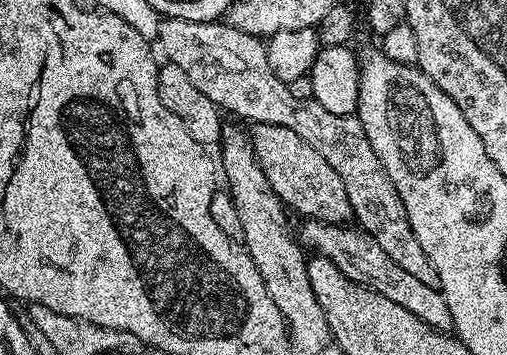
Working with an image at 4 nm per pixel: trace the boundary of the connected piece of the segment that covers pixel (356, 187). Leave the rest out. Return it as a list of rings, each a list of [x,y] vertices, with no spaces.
[[[167,18],[159,25],[157,44],[158,47],[163,47],[163,52],[167,55],[166,59],[172,64],[181,66],[189,82],[193,82],[193,86],[197,86],[197,90],[201,90],[201,94],[205,94],[205,98],[209,98],[209,102],[216,104],[224,113],[232,112],[233,115],[240,116],[235,118],[243,122],[251,120],[252,125],[285,126],[293,130],[293,134],[305,138],[305,142],[309,142],[309,146],[313,146],[317,154],[321,154],[321,158],[325,158],[325,162],[329,162],[329,166],[333,166],[333,170],[341,174],[341,182],[345,182],[345,194],[349,194],[351,214],[357,221],[358,227],[368,232],[381,246],[381,250],[385,250],[385,254],[389,254],[389,258],[393,258],[397,266],[413,274],[413,278],[425,282],[425,286],[438,285],[437,270],[433,270],[433,262],[425,258],[425,250],[421,250],[421,242],[417,242],[417,234],[413,234],[413,226],[409,226],[407,221],[401,194],[397,194],[397,186],[393,186],[389,174],[385,174],[381,166],[381,158],[377,158],[373,146],[369,146],[369,138],[365,138],[365,130],[361,126],[358,115],[330,112],[314,98],[308,100],[293,98],[288,84],[281,82],[281,78],[277,78],[277,74],[269,70],[266,43],[260,37],[245,34],[226,22],[193,22]]]

